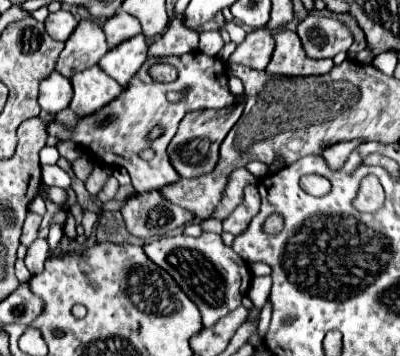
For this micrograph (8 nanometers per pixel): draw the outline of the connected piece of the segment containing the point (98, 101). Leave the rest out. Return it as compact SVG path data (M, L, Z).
M99 66L75 72L71 78L71 86L73 98L69 108L77 116L103 108L105 104L109 104L109 100L113 100L113 96L119 96L121 92L121 84L117 84L111 76L101 72Z

